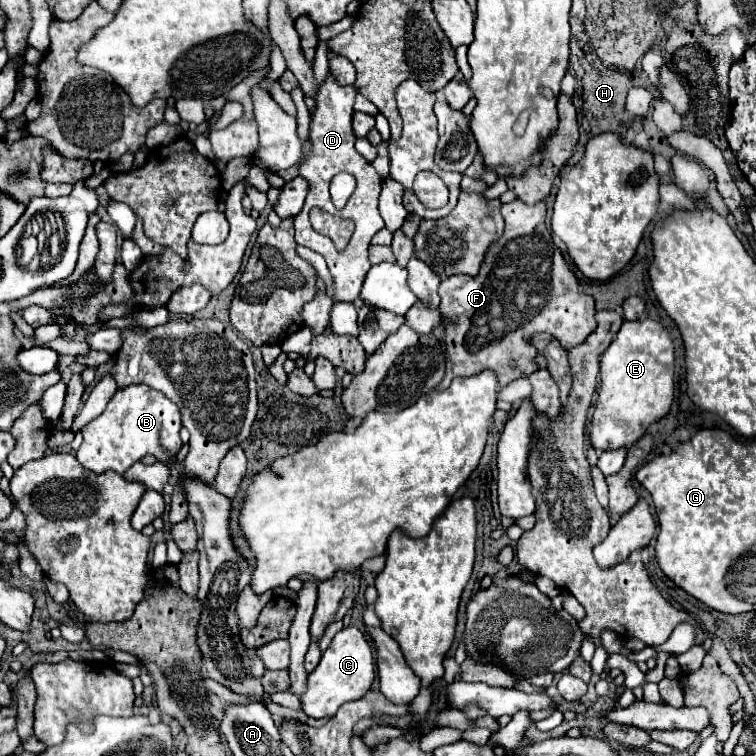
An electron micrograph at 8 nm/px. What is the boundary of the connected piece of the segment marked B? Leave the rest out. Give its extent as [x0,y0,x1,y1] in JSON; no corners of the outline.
[76,384,182,474]

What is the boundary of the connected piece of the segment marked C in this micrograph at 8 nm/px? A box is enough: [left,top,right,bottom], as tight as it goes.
[300,626,376,718]

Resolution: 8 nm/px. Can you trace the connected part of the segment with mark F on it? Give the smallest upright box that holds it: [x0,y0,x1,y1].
[438,198,596,390]

